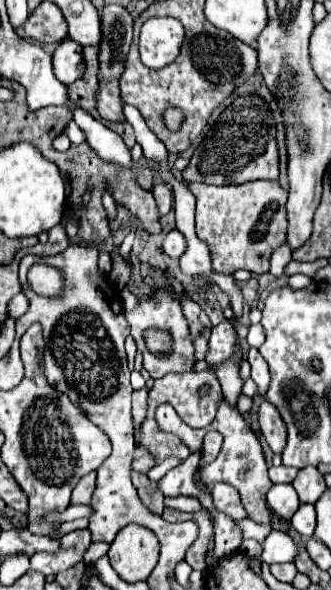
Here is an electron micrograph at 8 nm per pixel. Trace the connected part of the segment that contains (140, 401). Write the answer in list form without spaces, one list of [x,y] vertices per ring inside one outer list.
[[[135,390],[133,392],[133,424],[135,424],[135,428],[141,428],[145,416],[147,416],[147,390]]]

